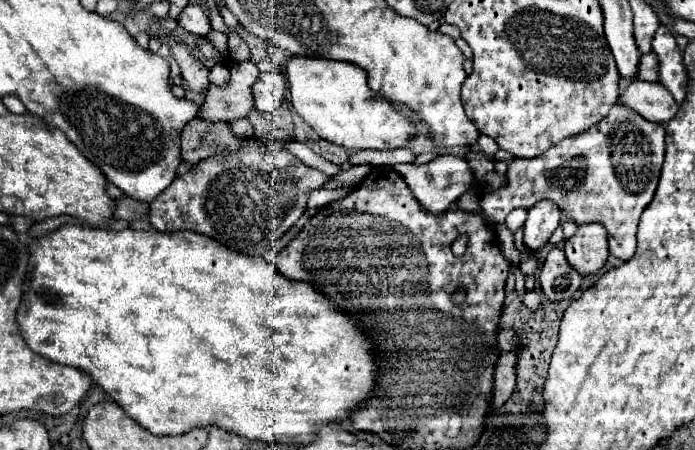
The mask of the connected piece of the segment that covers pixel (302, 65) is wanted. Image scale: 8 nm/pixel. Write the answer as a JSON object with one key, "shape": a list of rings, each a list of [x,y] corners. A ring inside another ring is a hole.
{"shape":[[[290,58],[288,60],[288,80],[290,80],[290,94],[292,106],[302,116],[320,138],[350,148],[350,150],[394,150],[404,148],[410,140],[418,136],[416,126],[404,114],[398,114],[394,106],[374,94],[366,84],[366,72],[348,62],[334,62],[334,60],[316,60],[316,58]]]}

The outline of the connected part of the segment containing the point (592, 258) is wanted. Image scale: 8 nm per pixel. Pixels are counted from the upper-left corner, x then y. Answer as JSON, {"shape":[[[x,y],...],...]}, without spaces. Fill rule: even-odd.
{"shape":[[[584,224],[564,244],[568,264],[580,274],[596,274],[608,260],[606,230],[600,224]]]}

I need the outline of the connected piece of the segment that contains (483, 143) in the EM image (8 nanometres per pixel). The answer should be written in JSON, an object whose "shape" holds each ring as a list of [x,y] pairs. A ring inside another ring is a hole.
{"shape":[[[484,134],[478,136],[478,146],[480,146],[480,150],[482,150],[484,154],[488,154],[488,156],[494,156],[496,150],[498,150],[496,142],[494,142],[490,136],[484,136]]]}

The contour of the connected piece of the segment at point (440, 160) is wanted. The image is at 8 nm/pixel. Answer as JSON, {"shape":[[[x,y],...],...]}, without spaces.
{"shape":[[[444,154],[434,158],[428,164],[422,166],[412,166],[412,164],[396,164],[394,170],[404,178],[404,182],[408,184],[408,188],[412,190],[412,194],[416,196],[416,200],[432,214],[442,214],[450,208],[452,202],[456,202],[464,192],[474,190],[476,186],[476,176],[474,170],[470,168],[468,160],[462,156],[452,156],[452,154]]]}

